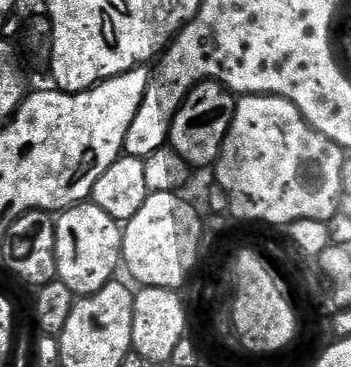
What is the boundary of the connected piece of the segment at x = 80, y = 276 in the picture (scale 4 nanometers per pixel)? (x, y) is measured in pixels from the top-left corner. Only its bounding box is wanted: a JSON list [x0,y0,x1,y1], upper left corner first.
[56,201,123,297]

